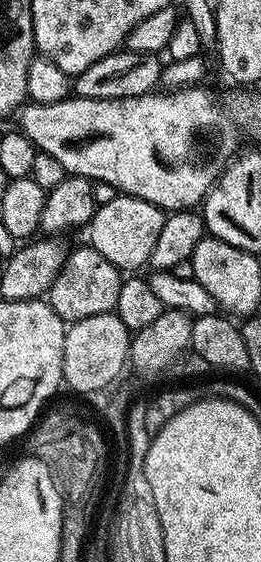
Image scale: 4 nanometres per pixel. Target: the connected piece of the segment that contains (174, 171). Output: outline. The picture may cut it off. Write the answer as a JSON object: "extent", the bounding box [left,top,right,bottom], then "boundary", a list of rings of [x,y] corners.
{"extent":[17,88,216,211],"boundary":[[[186,88],[164,95],[168,97],[161,97],[158,91],[154,91],[145,97],[122,97],[119,101],[101,101],[100,99],[88,99],[87,97],[71,95],[64,101],[48,103],[47,105],[39,105],[37,103],[23,104],[17,117],[19,116],[18,121],[22,124],[19,125],[20,132],[34,144],[34,148],[52,155],[52,159],[57,159],[66,169],[67,174],[75,177],[86,177],[92,182],[103,181],[104,183],[112,183],[112,187],[116,187],[119,194],[127,197],[138,197],[141,201],[157,205],[163,211],[190,211],[195,207],[201,206],[206,194],[210,192],[210,188],[216,180],[216,169],[210,166],[210,157],[206,154],[206,128],[213,121],[216,121],[216,117],[215,119],[213,117],[216,109],[215,106],[214,109],[210,106],[210,97],[202,89],[204,88]]]}

